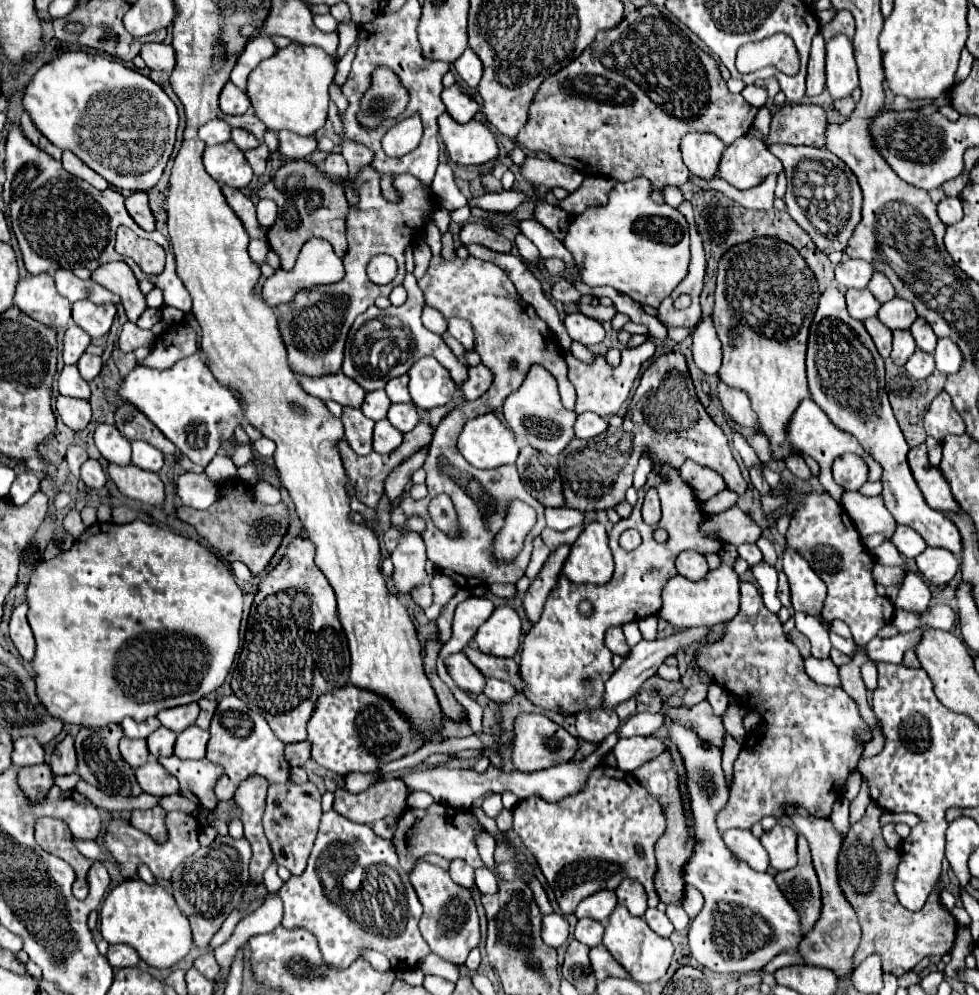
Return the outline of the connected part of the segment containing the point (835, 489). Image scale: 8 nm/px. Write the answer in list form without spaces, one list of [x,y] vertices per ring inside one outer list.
[[[804,398],[804,402],[800,402],[800,406],[796,408],[796,412],[794,412],[792,418],[788,420],[786,438],[788,438],[788,442],[790,442],[790,446],[792,446],[794,450],[798,450],[800,454],[812,456],[812,458],[820,464],[820,476],[818,476],[818,480],[820,480],[820,484],[824,486],[824,490],[826,490],[828,494],[832,494],[832,498],[836,498],[836,502],[840,502],[840,504],[842,504],[842,494],[844,494],[844,490],[840,490],[840,486],[836,486],[836,482],[834,482],[834,478],[832,478],[832,474],[830,474],[832,462],[834,462],[836,458],[840,458],[840,454],[844,454],[844,452],[860,454],[860,456],[864,458],[864,462],[868,464],[868,468],[870,468],[868,480],[870,480],[870,482],[880,480],[880,474],[882,474],[880,464],[878,464],[870,454],[866,454],[866,452],[862,450],[862,446],[858,444],[858,440],[856,440],[854,436],[850,436],[850,434],[838,430],[838,428],[828,420],[828,416],[826,416],[810,398]]]

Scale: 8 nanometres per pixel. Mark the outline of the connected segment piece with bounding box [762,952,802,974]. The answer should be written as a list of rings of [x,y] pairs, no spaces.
[[[784,952],[784,954],[778,954],[762,972],[770,972],[774,974],[776,968],[782,968],[782,966],[790,966],[790,964],[802,964],[800,958],[794,954],[794,952]]]

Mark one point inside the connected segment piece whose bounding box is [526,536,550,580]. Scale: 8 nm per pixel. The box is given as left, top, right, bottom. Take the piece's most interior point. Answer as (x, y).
(540, 553)

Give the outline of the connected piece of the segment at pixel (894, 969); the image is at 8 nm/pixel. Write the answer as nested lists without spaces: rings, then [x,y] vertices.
[[[870,806],[864,818],[850,828],[848,836],[842,842],[838,858],[838,882],[844,896],[852,904],[862,928],[862,940],[854,954],[854,962],[860,964],[866,956],[878,954],[882,958],[884,972],[902,976],[904,972],[912,970],[922,958],[944,956],[952,950],[956,938],[956,920],[940,906],[939,894],[945,885],[942,878],[920,912],[910,912],[900,906],[892,890],[892,880],[896,880],[900,854],[898,850],[888,850],[888,846],[884,846],[878,822],[880,816],[882,810],[878,806]]]

